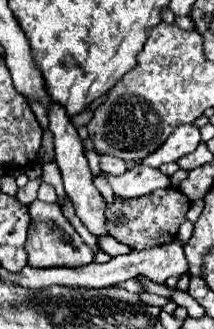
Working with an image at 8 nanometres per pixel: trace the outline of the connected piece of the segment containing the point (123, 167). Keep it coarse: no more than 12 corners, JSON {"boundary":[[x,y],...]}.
{"boundary":[[102,155],[100,169],[122,175],[130,167],[118,157]]}

